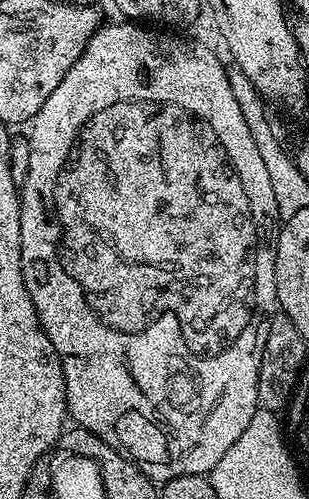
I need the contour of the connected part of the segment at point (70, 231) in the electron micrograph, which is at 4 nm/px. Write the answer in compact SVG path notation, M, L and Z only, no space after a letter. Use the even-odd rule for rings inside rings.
M106 23L106 24L103 24L103 25L102 25L102 26L101 26L101 28L99 28L99 30L98 30L98 32L97 32L97 33L94 33L94 34L93 34L93 35L92 35L92 39L91 39L91 40L90 40L90 42L89 42L89 43L88 43L88 47L84 47L84 55L80 55L80 59L76 59L76 63L72 63L72 67L71 67L71 68L70 68L70 70L69 70L69 71L68 71L68 75L64 75L64 79L60 79L60 87L56 87L56 91L52 91L52 95L48 95L48 99L44 99L44 107L40 107L40 111L39 111L39 112L38 112L38 114L37 114L37 115L35 115L35 117L34 117L34 120L33 120L33 122L32 122L32 124L31 124L31 125L30 125L30 126L29 126L29 129L30 129L30 128L31 128L31 129L30 129L30 133L29 133L29 132L28 132L28 140L29 140L29 143L30 143L30 154L29 154L29 155L28 155L28 175L27 175L27 176L26 176L26 178L25 178L25 179L24 179L24 183L23 183L23 184L22 184L22 186L20 186L20 263L21 263L21 264L22 264L22 274L23 274L23 275L24 275L24 287L28 287L28 295L29 295L29 296L30 296L30 298L31 298L31 299L32 299L32 307L36 307L36 315L37 315L37 316L38 316L38 318L39 318L39 319L40 319L40 323L41 323L41 324L42 324L42 329L43 329L43 330L44 330L44 332L46 332L46 334L47 334L47 335L48 335L48 339L49 339L49 340L50 340L50 342L51 342L51 343L52 343L52 347L56 347L56 355L57 355L57 356L58 356L58 358L59 358L59 359L60 359L60 363L61 363L61 364L62 364L62 370L63 370L63 371L64 371L64 383L65 383L65 384L66 384L66 408L67 408L67 410L68 410L68 413L69 413L69 416L70 416L70 417L71 417L71 418L72 418L72 421L74 421L74 422L73 422L73 424L74 424L74 425L75 425L75 426L78 426L78 427L81 427L81 428L83 428L83 429L85 429L85 430L86 430L86 432L87 432L87 433L91 433L91 434L92 434L92 435L96 435L96 436L97 436L97 437L98 437L98 438L100 438L100 440L101 440L101 441L102 441L102 442L103 442L103 443L105 443L105 445L111 445L111 447L112 447L112 448L113 448L113 449L115 449L115 450L116 450L116 451L117 451L117 453L118 453L118 454L120 454L120 455L121 455L121 457L124 457L124 458L126 458L126 460L127 460L127 461L130 461L130 462L131 462L131 463L132 463L132 464L133 464L133 465L134 465L134 466L136 466L136 467L137 467L137 468L138 468L138 470L140 470L140 471L141 471L141 472L142 472L142 474L143 474L143 475L144 475L144 476L146 476L146 477L148 477L148 478L150 478L150 480L151 480L151 481L153 481L153 482L155 482L155 483L165 483L165 482L167 482L167 481L171 481L171 480L172 480L172 479L176 479L176 478L177 478L177 477L179 477L179 476L180 476L180 475L196 475L196 474L197 474L197 473L200 473L200 474L203 474L203 475L208 475L208 474L210 474L210 472L212 472L212 471L213 471L213 469L214 469L214 468L215 468L215 467L216 467L216 463L220 463L220 459L224 459L224 454L226 454L226 452L227 452L227 451L228 451L228 447L232 447L232 443L236 443L236 439L240 439L240 435L241 435L241 434L242 434L242 432L244 432L244 427L248 427L248 422L249 422L249 421L250 421L250 420L251 420L251 419L252 419L252 415L253 415L253 414L254 414L254 412L255 412L255 411L256 411L256 410L257 410L257 409L259 409L259 408L260 408L260 406L259 406L259 404L258 404L258 391L259 391L259 388L260 388L260 380L259 380L259 378L258 378L258 377L259 377L259 375L260 375L260 361L261 361L261 359L262 359L262 352L263 352L263 351L264 351L264 343L265 343L265 342L266 342L266 340L267 340L267 339L268 339L268 327L269 327L269 326L270 326L270 324L271 324L271 323L272 323L272 319L273 319L273 318L274 318L274 314L275 314L275 313L277 313L277 312L279 312L279 308L278 308L278 296L277 296L277 295L276 295L276 267L275 267L275 266L274 266L274 246L275 246L275 244L276 244L276 224L275 224L275 225L274 225L274 221L275 221L275 222L277 222L277 221L278 221L278 220L279 220L279 216L278 216L278 208L277 208L277 207L276 207L276 195L272 195L272 183L271 183L271 182L270 182L270 181L269 181L269 179L268 179L268 167L264 167L264 158L263 158L263 157L262 157L262 156L260 156L260 155L259 155L259 154L258 154L258 148L257 148L257 147L256 147L256 143L255 143L255 142L254 142L254 141L253 141L253 139L252 139L252 135L251 135L251 134L250 134L250 132L249 132L249 131L248 131L248 123L244 123L244 111L240 111L240 103L236 103L236 95L232 95L232 87L231 87L231 86L230 86L230 74L229 74L229 72L228 72L228 69L227 69L227 66L225 66L225 67L224 67L224 66L222 66L222 61L221 61L221 59L220 59L220 58L218 58L218 57L217 57L217 55L216 55L216 54L214 54L214 53L213 53L213 51L212 51L212 50L210 50L210 49L209 49L209 47L208 47L208 46L206 46L206 45L193 45L193 43L192 43L192 42L190 42L190 41L185 41L185 39L184 39L184 38L182 38L182 37L169 37L169 35L168 35L168 34L166 34L166 33L169 33L169 32L166 32L166 31L154 31L154 32L158 32L158 33L149 33L149 31L148 31L148 30L146 30L146 29L149 29L149 28L147 28L147 26L146 26L146 25L145 25L145 24L142 24L142 23L122 23L122 24L126 24L126 25L109 25L109 23Z

